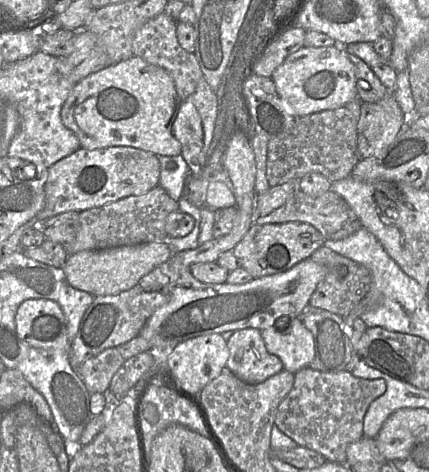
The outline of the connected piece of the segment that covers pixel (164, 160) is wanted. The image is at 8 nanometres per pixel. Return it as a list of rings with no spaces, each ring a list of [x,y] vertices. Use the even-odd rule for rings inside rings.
[[[181,154],[176,156],[157,155],[160,163],[159,186],[162,187],[171,198],[180,199],[185,194],[185,185],[190,176],[190,169]],[[168,163],[176,163],[175,170],[168,169]]]

